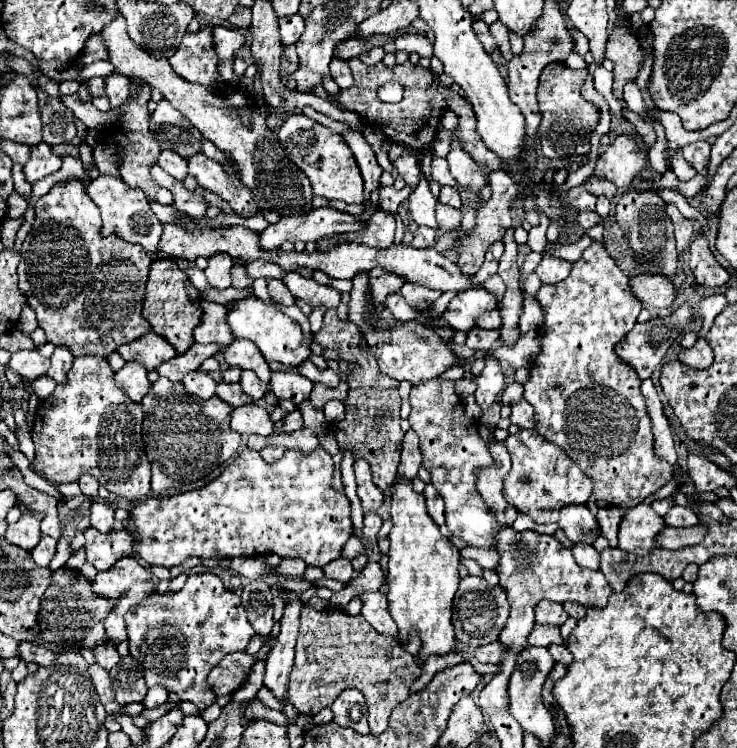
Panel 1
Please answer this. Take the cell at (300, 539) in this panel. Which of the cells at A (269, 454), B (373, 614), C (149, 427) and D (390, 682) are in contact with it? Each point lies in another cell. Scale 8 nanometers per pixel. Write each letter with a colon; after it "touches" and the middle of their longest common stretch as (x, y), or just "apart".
A: touches (273, 461)
B: apart
C: touches (197, 487)
D: apart

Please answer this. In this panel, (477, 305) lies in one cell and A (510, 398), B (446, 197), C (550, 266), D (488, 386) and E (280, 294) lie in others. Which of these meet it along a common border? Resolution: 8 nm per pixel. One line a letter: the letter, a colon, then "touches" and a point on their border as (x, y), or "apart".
A: apart
B: apart
C: apart
D: apart
E: apart

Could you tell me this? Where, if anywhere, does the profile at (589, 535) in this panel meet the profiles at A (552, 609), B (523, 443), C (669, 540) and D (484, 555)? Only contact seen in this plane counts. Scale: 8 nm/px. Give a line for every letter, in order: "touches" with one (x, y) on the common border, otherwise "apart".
A: apart
B: touches (567, 505)
C: apart
D: apart

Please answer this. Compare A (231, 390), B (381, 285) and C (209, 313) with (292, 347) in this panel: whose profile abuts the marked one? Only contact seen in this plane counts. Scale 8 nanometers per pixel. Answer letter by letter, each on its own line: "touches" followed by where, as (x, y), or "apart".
A: apart
B: apart
C: touches (228, 323)

